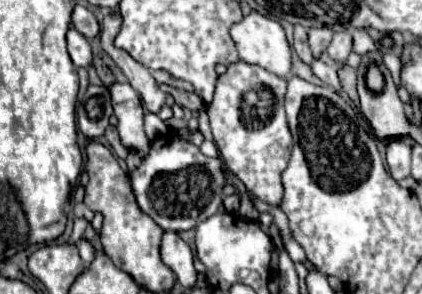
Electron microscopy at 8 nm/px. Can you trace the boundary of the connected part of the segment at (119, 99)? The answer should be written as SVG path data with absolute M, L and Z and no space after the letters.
M112 83L110 85L114 115L118 117L118 133L122 143L128 149L136 149L144 157L150 149L150 141L144 133L144 113L140 95L132 89L130 83Z

